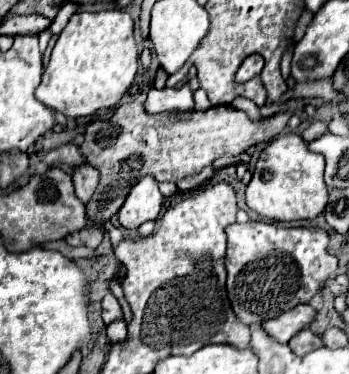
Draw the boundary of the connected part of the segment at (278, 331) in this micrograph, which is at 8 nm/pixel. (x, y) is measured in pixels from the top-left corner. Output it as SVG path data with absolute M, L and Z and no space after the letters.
M300 304L300 306L292 308L292 312L284 312L272 320L264 320L262 330L272 340L286 344L294 334L298 334L306 324L310 324L314 320L314 314L316 314L316 310L312 306Z

